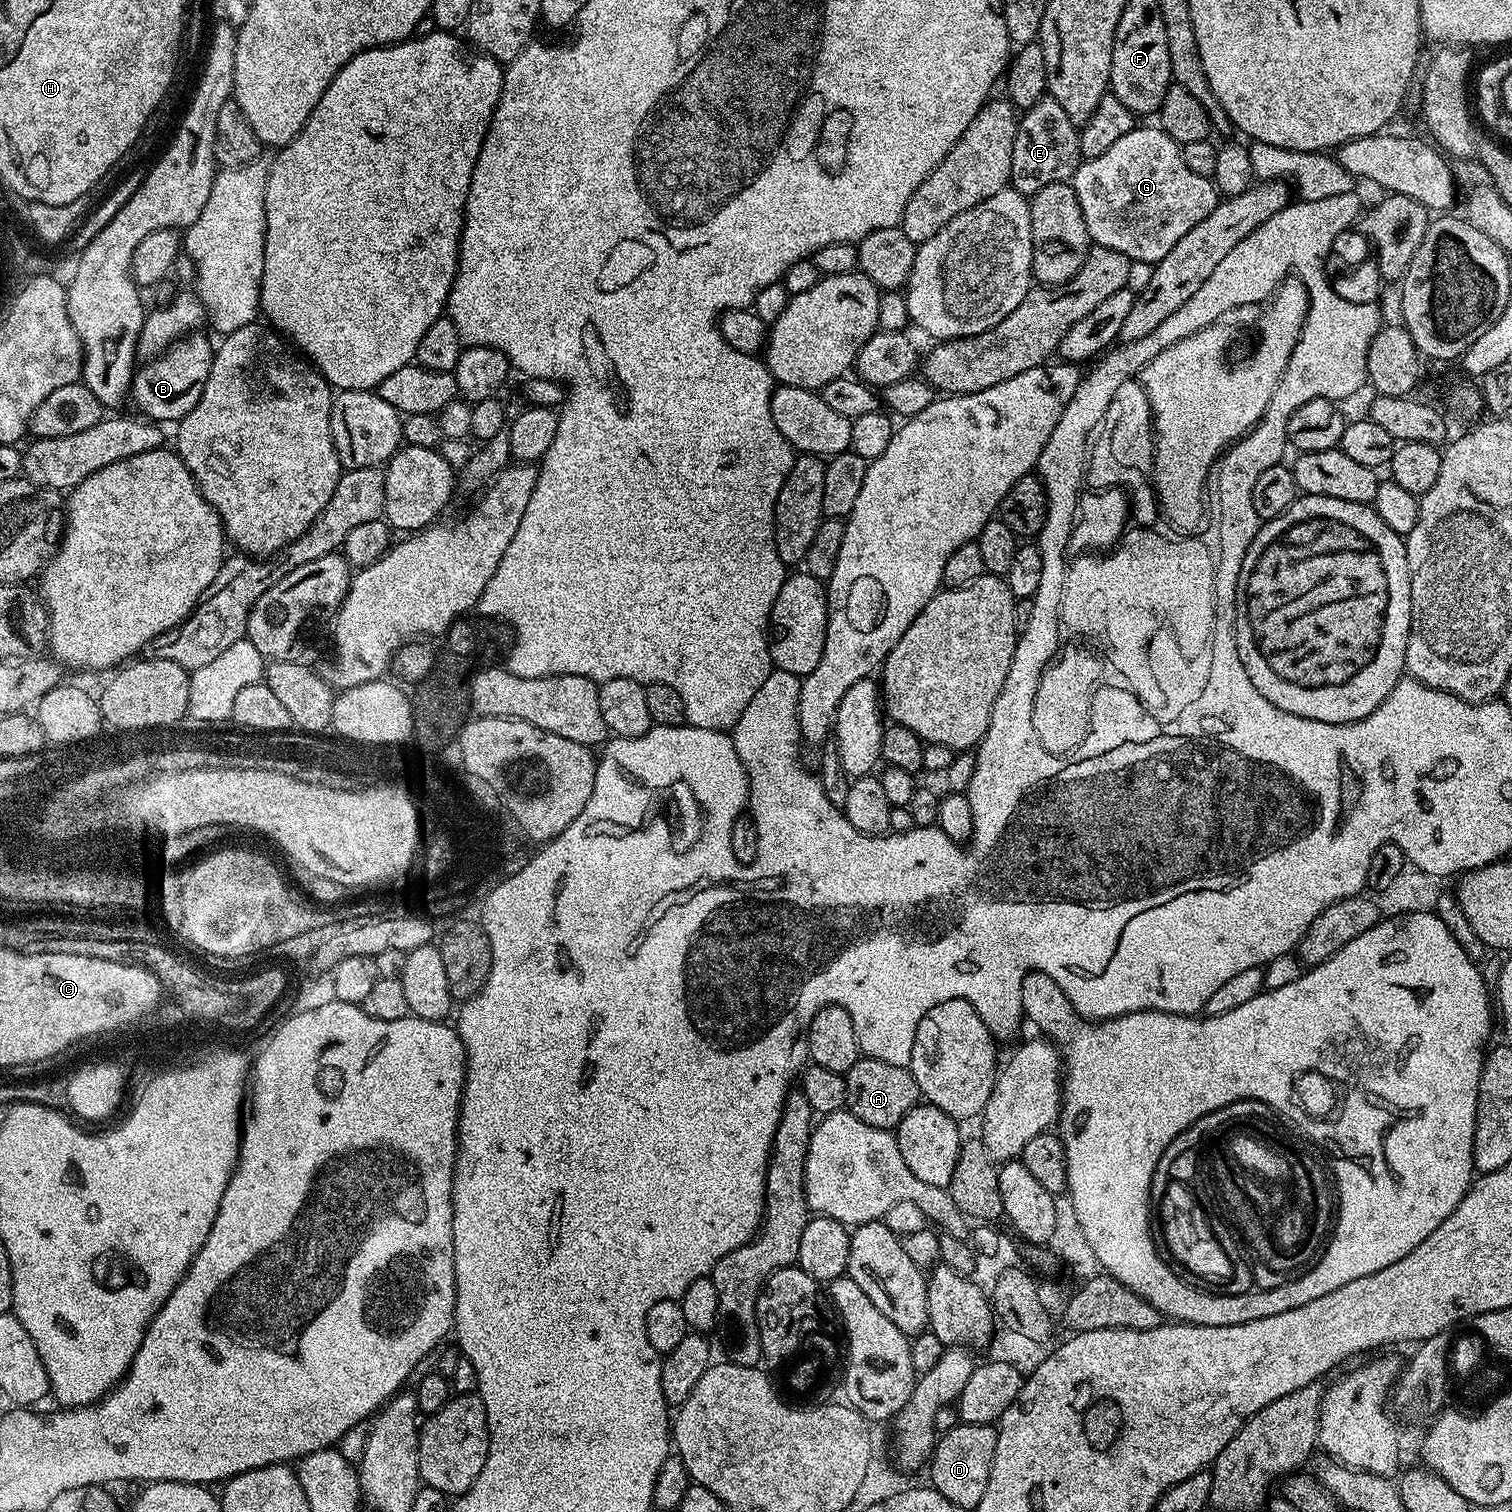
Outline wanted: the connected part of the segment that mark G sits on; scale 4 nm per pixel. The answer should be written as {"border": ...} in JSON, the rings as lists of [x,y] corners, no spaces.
{"border":[[[1134,126],[1130,130],[1130,134],[1122,134],[1122,138],[1118,138],[1118,142],[1114,142],[1114,146],[1110,146],[1110,150],[1098,154],[1098,158],[1084,160],[1077,166],[1076,173],[1072,175],[1070,183],[1074,194],[1078,194],[1078,206],[1082,206],[1082,218],[1086,218],[1086,230],[1093,245],[1118,250],[1118,254],[1122,254],[1127,260],[1137,260],[1138,262],[1146,262],[1149,266],[1155,266],[1162,258],[1166,258],[1166,254],[1170,254],[1170,250],[1174,250],[1174,246],[1189,230],[1194,230],[1194,226],[1198,222],[1202,222],[1202,218],[1206,218],[1206,214],[1210,214],[1210,210],[1214,210],[1214,206],[1218,202],[1215,183],[1209,177],[1194,174],[1194,170],[1189,170],[1180,149],[1181,145],[1173,141],[1159,126],[1153,126],[1153,128]]]}

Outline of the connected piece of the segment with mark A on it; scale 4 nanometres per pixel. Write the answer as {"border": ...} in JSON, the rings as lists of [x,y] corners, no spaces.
{"border":[[[861,1058],[854,1062],[854,1066],[850,1066],[848,1072],[843,1073],[843,1077],[846,1082],[847,1111],[852,1112],[854,1118],[866,1122],[866,1126],[886,1128],[889,1130],[895,1129],[896,1123],[900,1121],[915,1104],[921,1103],[922,1100],[918,1082],[912,1077],[911,1071],[902,1066],[890,1066],[881,1060]]]}

